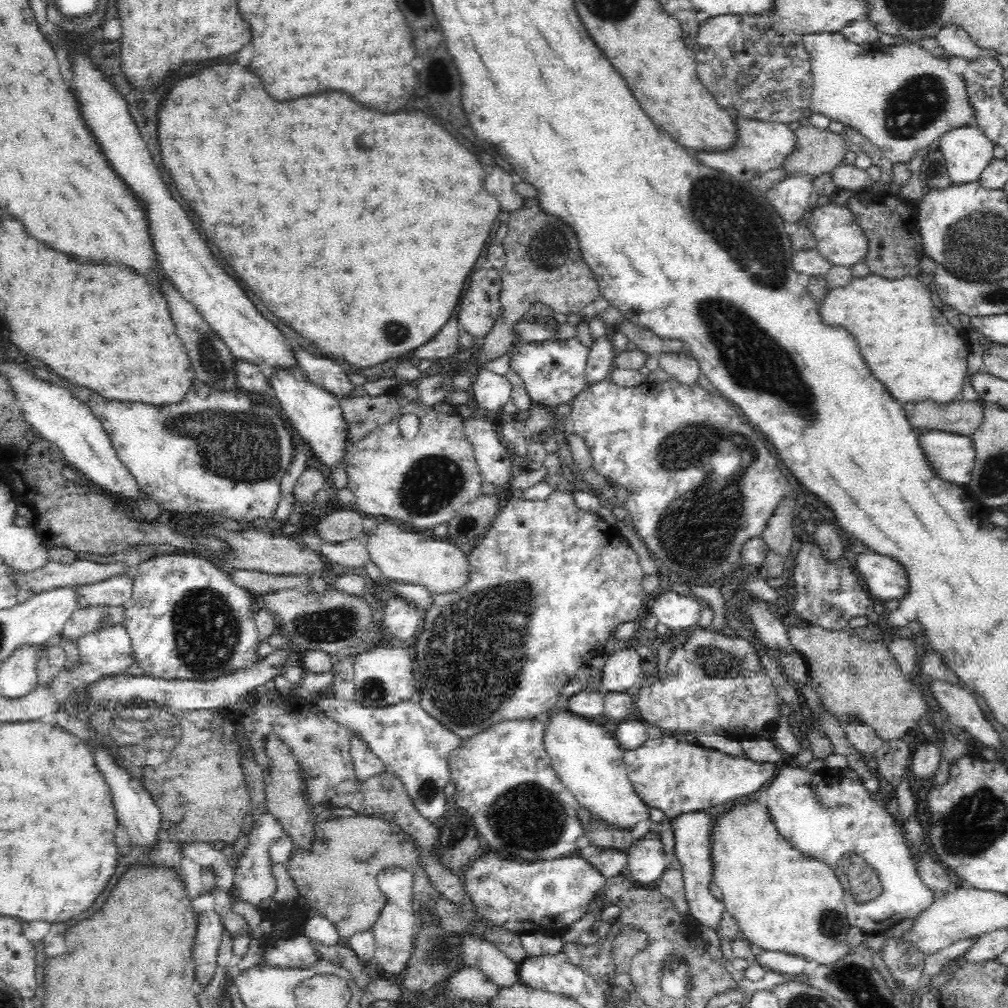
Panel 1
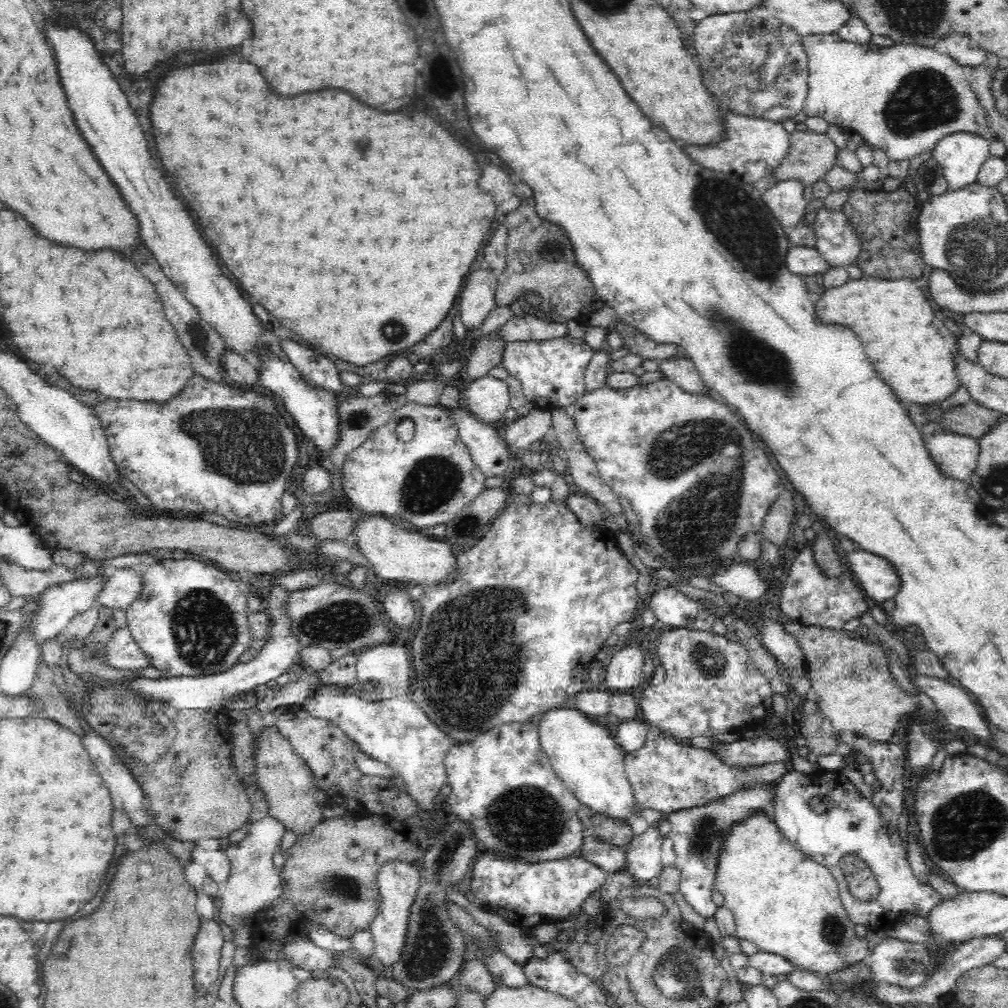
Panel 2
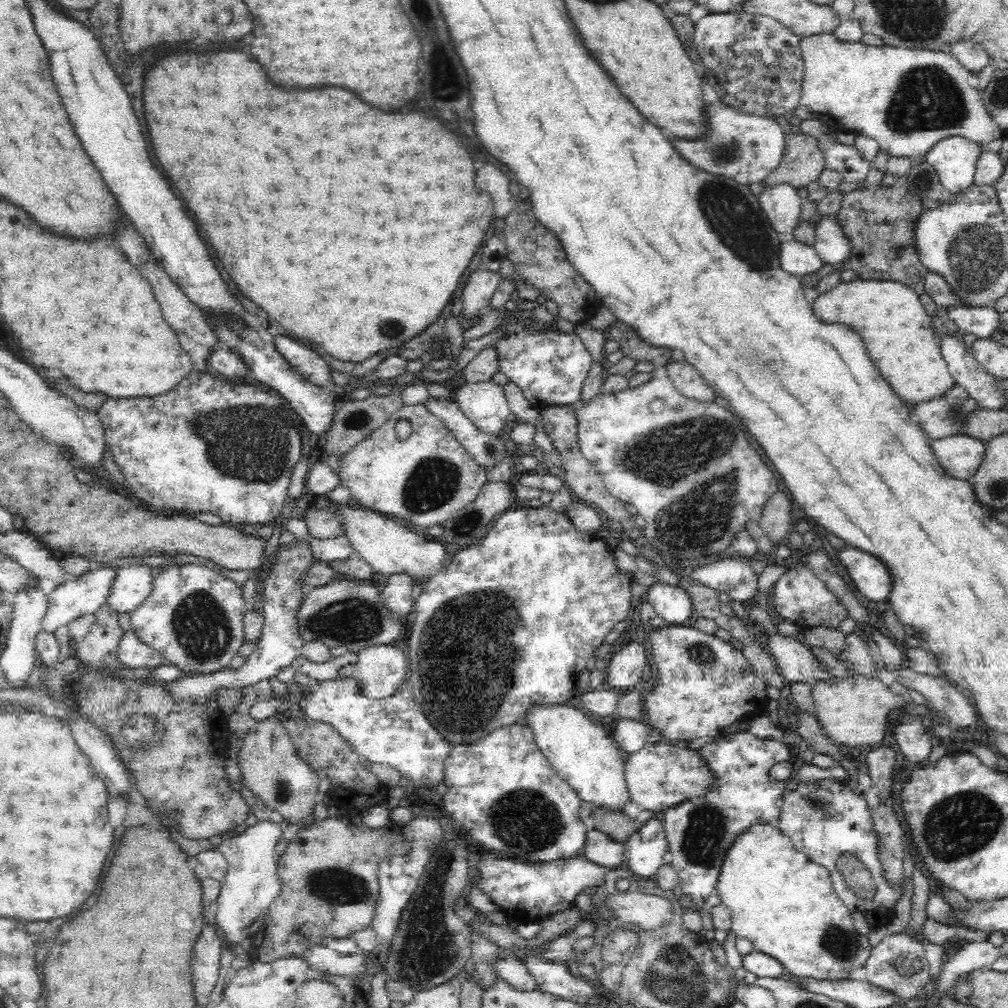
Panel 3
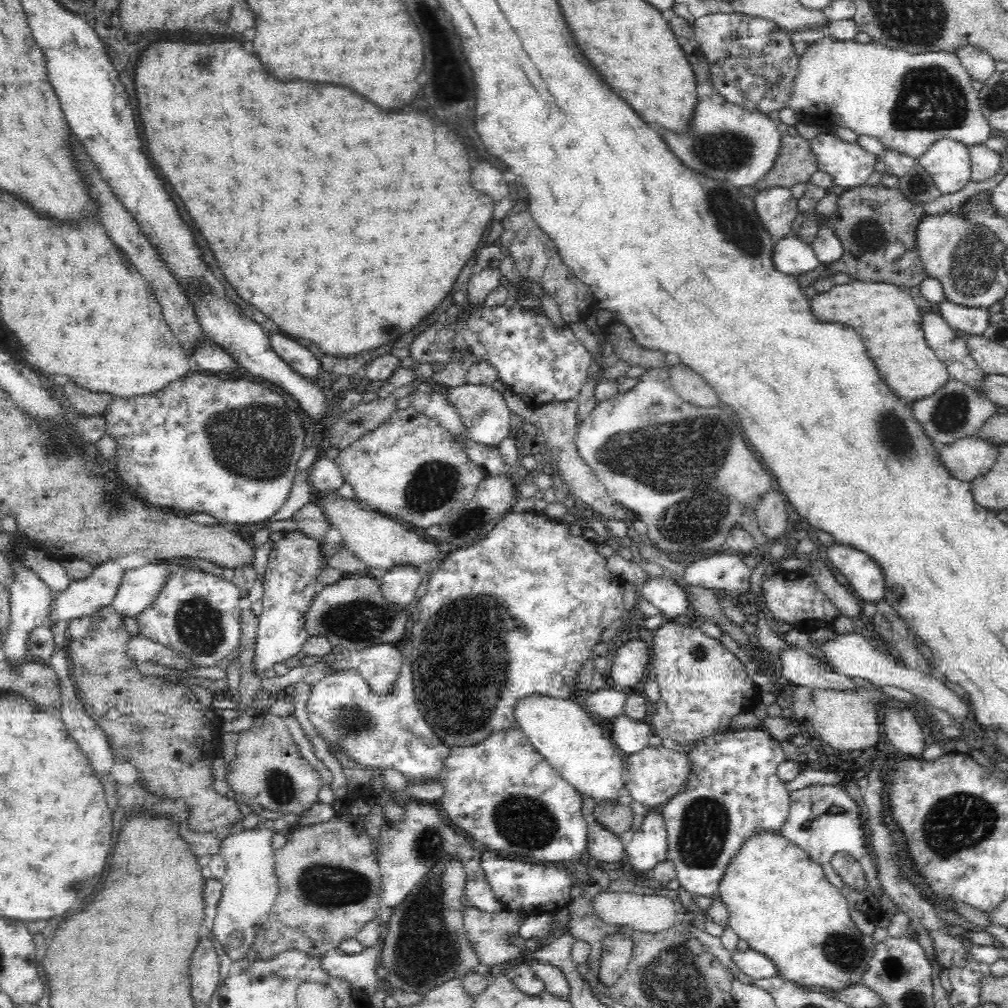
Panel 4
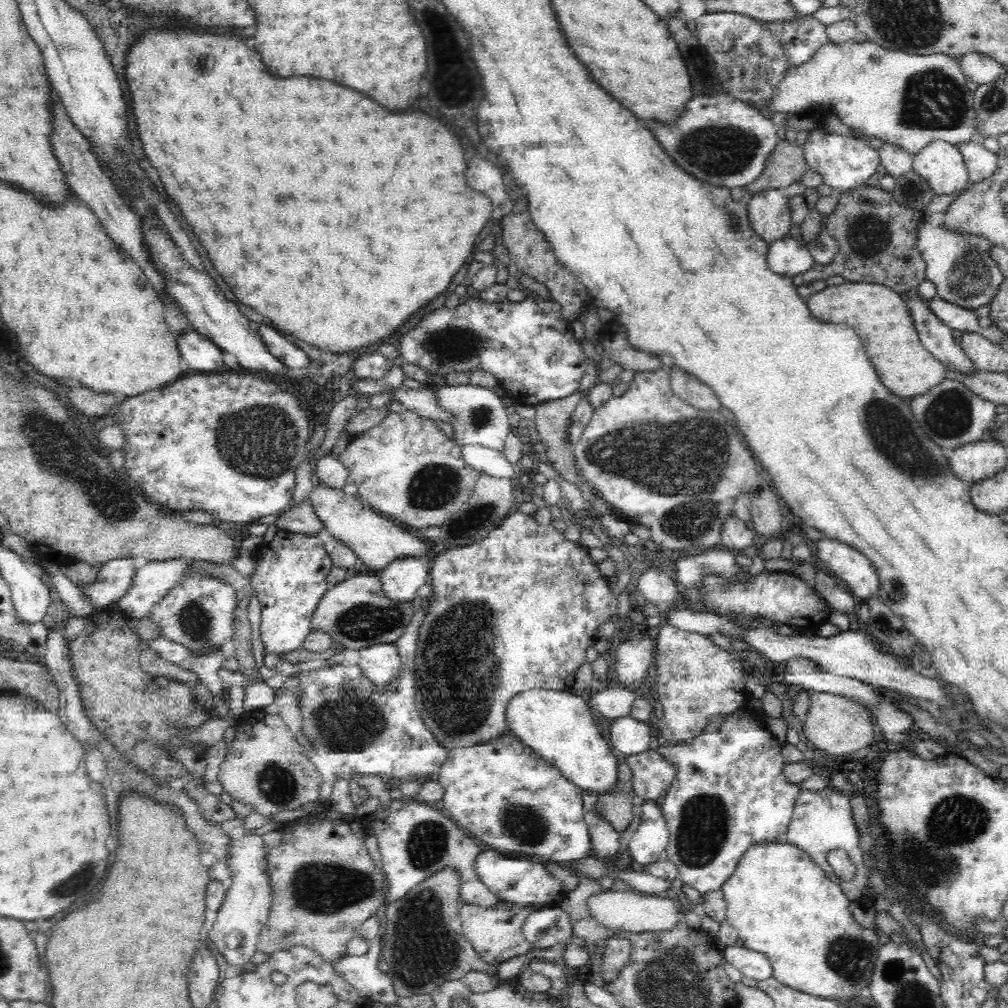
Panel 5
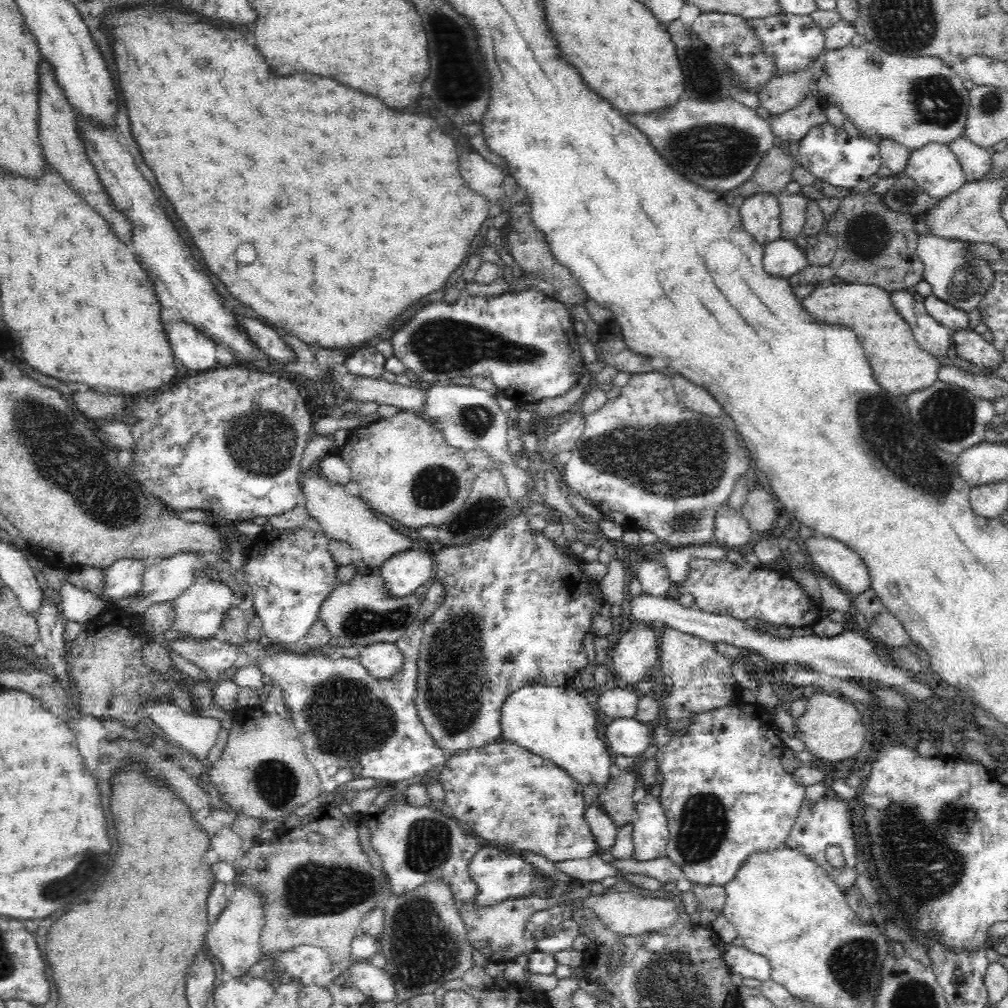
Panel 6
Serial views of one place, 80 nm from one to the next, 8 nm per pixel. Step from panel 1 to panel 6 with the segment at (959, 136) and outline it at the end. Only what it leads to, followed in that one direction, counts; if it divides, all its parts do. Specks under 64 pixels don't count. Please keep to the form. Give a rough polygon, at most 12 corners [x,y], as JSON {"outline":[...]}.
{"outline":[[952,147],[911,151],[905,173],[932,200],[967,183]]}

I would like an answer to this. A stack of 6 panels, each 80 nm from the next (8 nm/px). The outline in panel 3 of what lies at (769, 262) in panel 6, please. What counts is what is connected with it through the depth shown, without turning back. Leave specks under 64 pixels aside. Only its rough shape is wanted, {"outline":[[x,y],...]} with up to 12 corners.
{"outline":[[781,245],[780,265],[799,278],[826,266],[814,247]]}

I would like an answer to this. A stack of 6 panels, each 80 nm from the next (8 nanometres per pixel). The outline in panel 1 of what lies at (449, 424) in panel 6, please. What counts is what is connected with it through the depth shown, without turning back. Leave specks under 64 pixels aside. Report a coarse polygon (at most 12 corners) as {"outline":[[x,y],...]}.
{"outline":[[479,369],[470,394],[498,416],[511,400],[505,375]]}

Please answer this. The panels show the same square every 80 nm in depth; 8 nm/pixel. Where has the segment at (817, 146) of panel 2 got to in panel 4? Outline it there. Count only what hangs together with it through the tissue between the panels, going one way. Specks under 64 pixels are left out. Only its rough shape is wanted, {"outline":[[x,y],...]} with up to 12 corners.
{"outline":[[783,133],[775,166],[753,187],[792,188],[818,170],[810,140]]}

